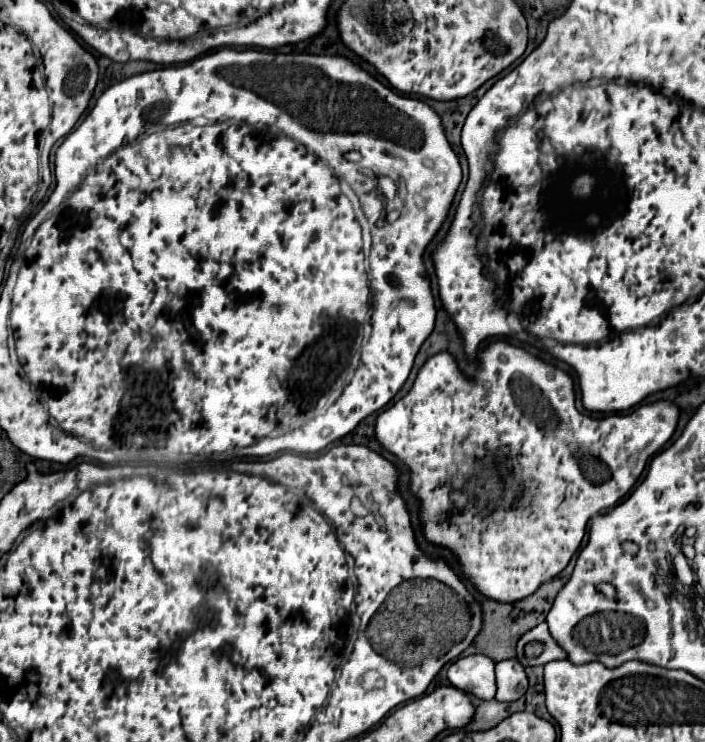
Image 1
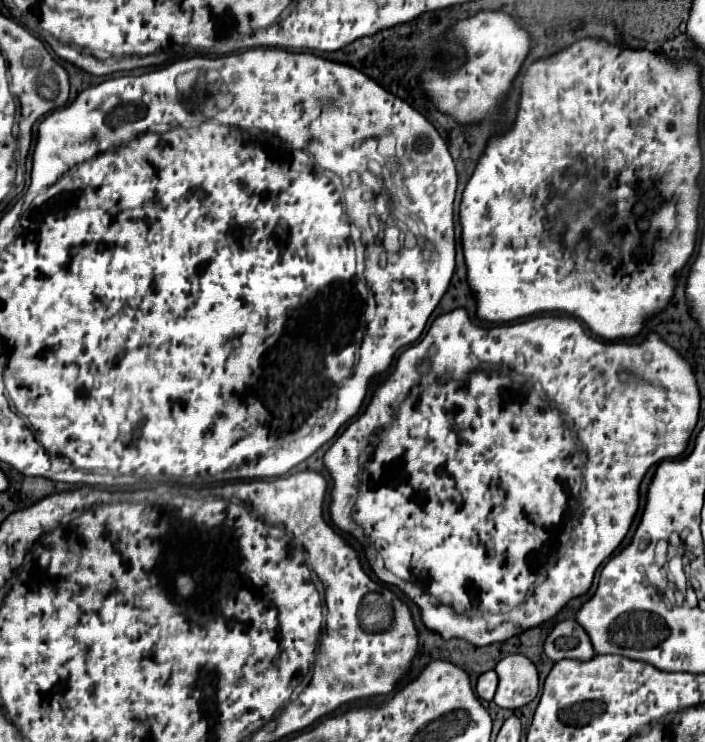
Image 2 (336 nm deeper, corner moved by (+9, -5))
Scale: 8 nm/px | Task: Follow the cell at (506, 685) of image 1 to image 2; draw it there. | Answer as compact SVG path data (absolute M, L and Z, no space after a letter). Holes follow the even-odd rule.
M512 654L496 664L496 674L500 678L494 702L500 708L522 708L532 702L538 694L538 670L536 666L520 656Z

